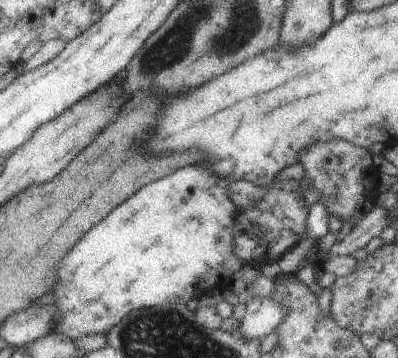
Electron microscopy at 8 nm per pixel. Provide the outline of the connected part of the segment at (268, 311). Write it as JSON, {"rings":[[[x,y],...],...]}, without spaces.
{"rings":[[[242,297],[245,304],[243,318],[239,321],[238,331],[243,338],[261,340],[280,323],[285,310],[270,297]]]}

